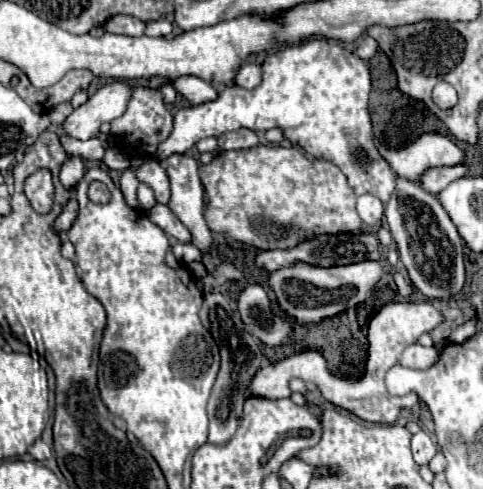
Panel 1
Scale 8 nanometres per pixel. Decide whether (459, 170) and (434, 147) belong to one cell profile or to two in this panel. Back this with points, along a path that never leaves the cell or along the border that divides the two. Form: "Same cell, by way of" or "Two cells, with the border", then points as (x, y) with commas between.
Two cells, with the border (420, 184), (422, 176), (424, 174), (427, 174), (428, 170), (461, 164)

